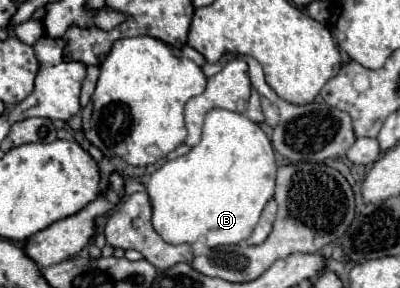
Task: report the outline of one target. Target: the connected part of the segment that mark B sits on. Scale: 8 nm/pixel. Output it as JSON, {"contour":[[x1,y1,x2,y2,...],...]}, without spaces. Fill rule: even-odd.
{"contour":[[211,109,203,139,187,155,167,161,147,181,153,227,167,243,205,241,207,247,245,241,275,187,275,151,263,129,241,113]]}

